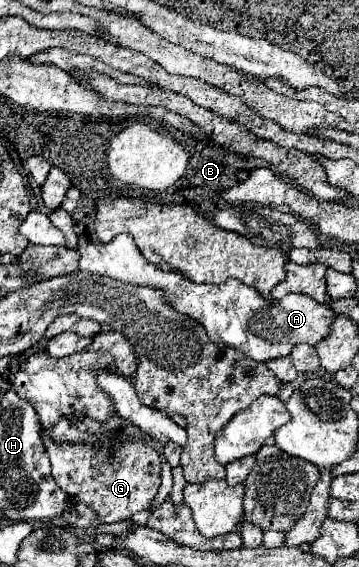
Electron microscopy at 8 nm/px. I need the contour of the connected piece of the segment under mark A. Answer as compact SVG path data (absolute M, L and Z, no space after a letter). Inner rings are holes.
M118 234L118 238L110 242L92 242L88 238L80 238L76 246L80 254L80 270L116 278L134 286L152 286L162 292L166 302L196 320L204 326L208 338L214 344L232 346L242 350L248 358L256 362L266 362L272 358L288 356L294 344L306 342L316 344L330 332L330 322L336 316L328 304L318 304L306 294L288 294L282 300L268 302L254 288L238 282L226 280L224 284L196 284L182 274L172 270L162 270L160 266L148 262L142 252L134 246L130 234Z

